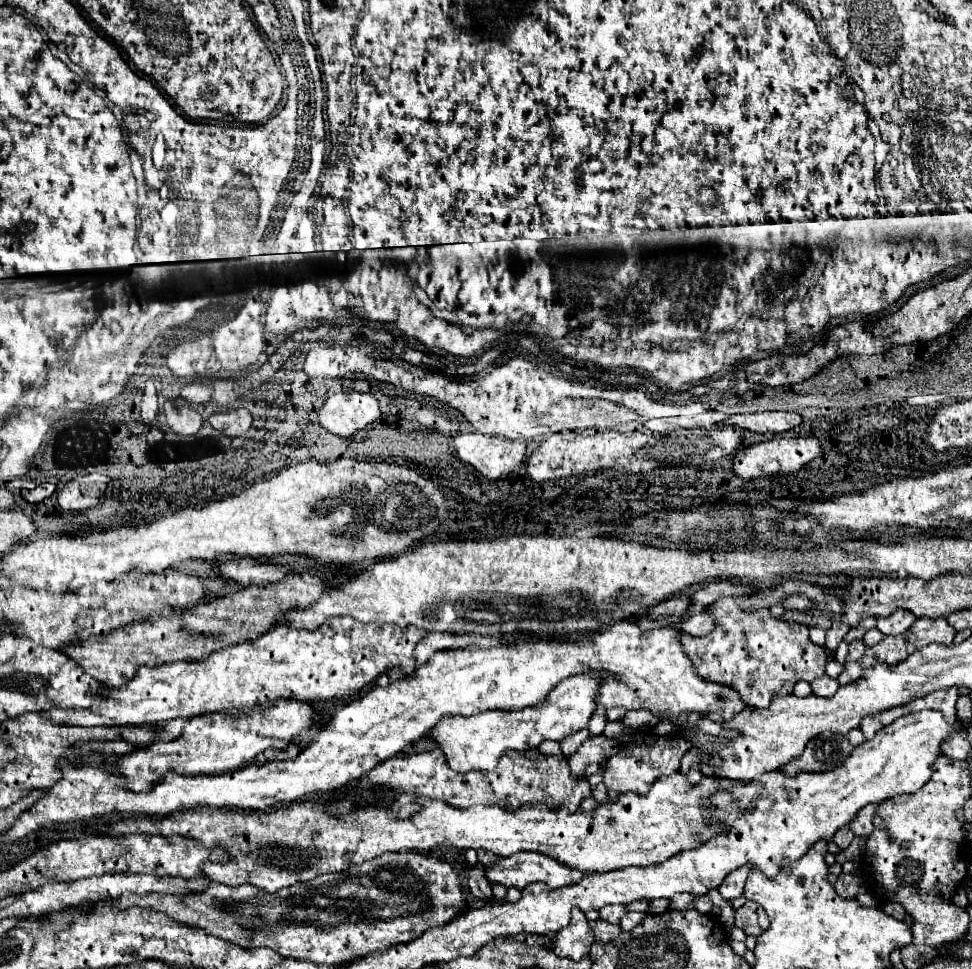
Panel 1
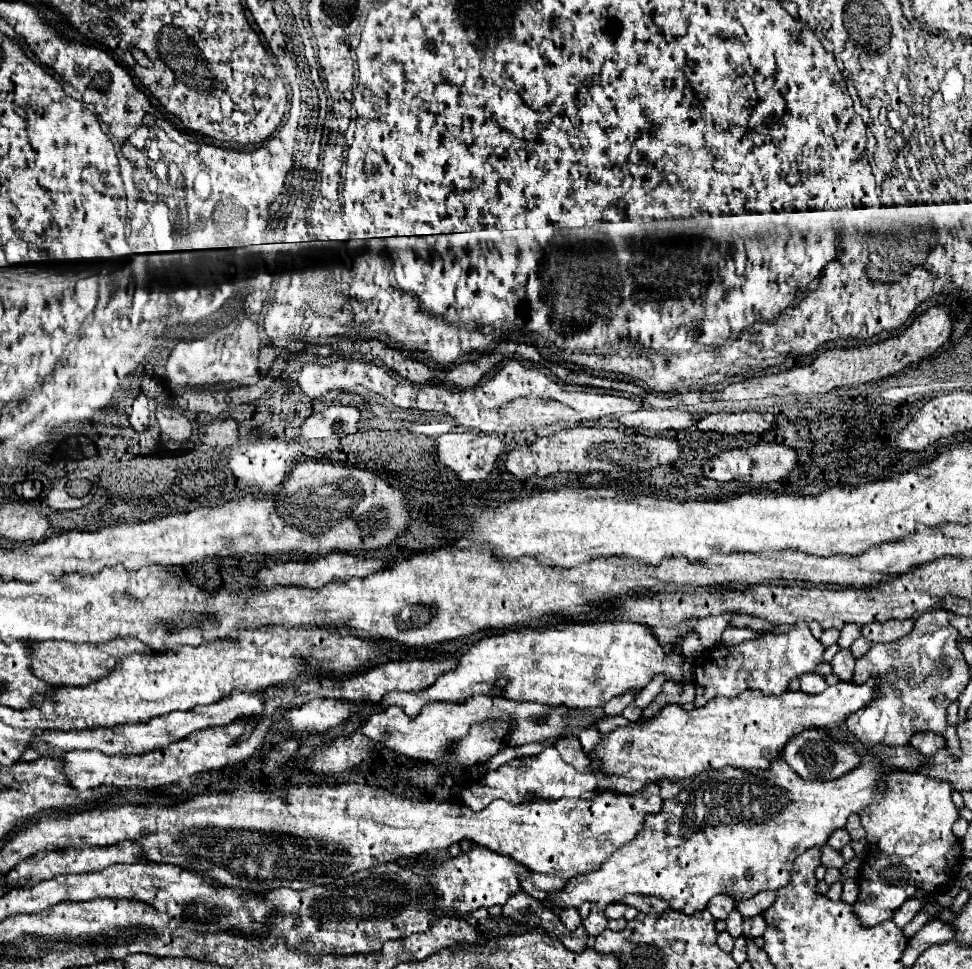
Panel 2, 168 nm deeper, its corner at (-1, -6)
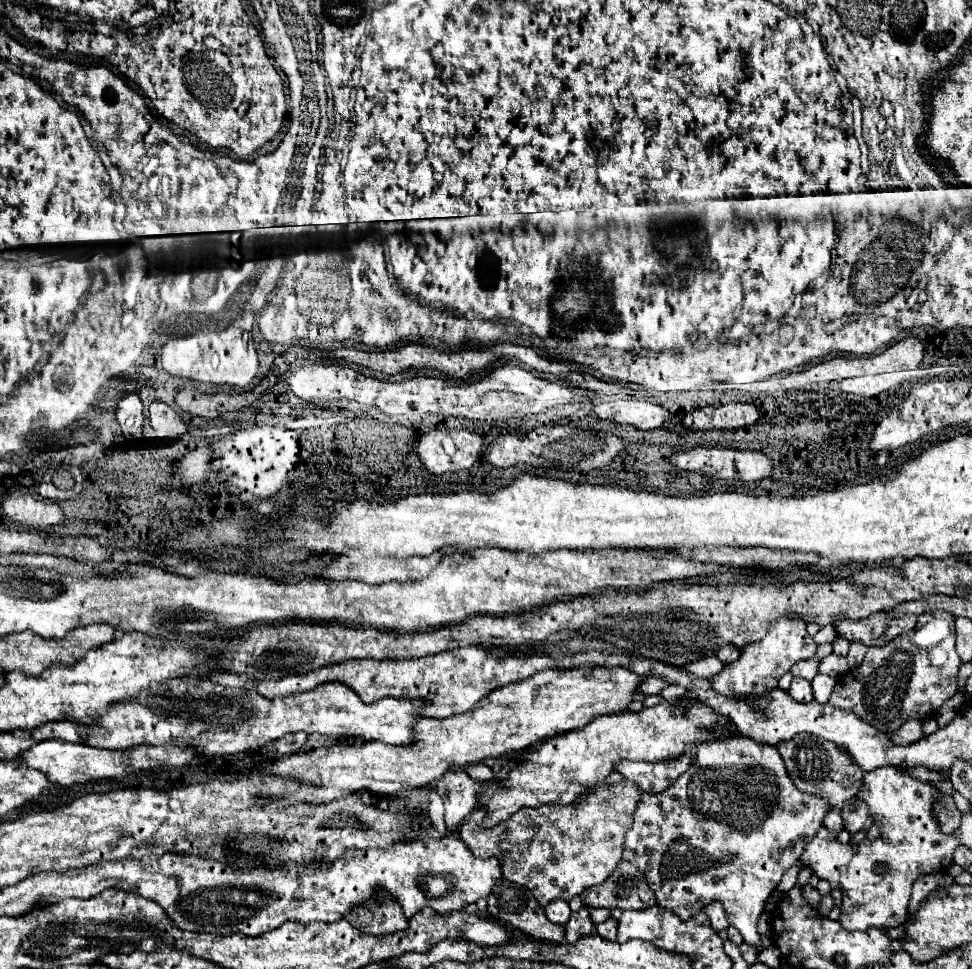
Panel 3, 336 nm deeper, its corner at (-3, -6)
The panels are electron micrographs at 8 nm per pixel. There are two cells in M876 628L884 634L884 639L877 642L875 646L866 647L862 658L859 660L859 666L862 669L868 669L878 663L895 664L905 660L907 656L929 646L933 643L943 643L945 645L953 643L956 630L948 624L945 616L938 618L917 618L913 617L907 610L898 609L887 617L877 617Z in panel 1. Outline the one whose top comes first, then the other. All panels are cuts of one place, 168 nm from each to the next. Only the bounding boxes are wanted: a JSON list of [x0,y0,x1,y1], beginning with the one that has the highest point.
[[876,609,915,635],[859,616,956,669]]

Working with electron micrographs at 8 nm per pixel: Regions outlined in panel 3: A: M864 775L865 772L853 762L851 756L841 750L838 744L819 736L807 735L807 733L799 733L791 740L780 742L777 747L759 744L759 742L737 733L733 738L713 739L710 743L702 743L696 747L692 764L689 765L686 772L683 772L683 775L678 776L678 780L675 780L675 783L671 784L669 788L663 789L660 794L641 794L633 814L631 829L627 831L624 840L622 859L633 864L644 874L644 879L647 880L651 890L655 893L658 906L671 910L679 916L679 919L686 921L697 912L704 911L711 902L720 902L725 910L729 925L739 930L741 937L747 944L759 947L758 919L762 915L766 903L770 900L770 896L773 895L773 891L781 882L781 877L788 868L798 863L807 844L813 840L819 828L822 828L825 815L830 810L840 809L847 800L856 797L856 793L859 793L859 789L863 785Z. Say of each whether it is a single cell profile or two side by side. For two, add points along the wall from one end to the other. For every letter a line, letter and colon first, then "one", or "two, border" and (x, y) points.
A: two, border (776, 747), (792, 783), (801, 791), (820, 796), (830, 809)

